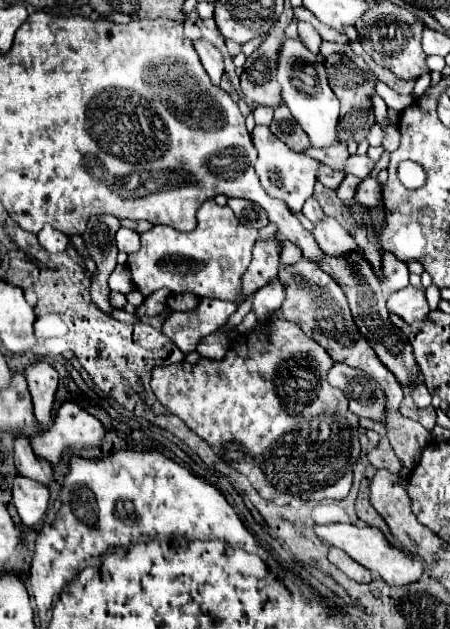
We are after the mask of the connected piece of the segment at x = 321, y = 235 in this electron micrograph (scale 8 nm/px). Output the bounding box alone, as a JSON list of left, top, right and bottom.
[312,216,358,256]

